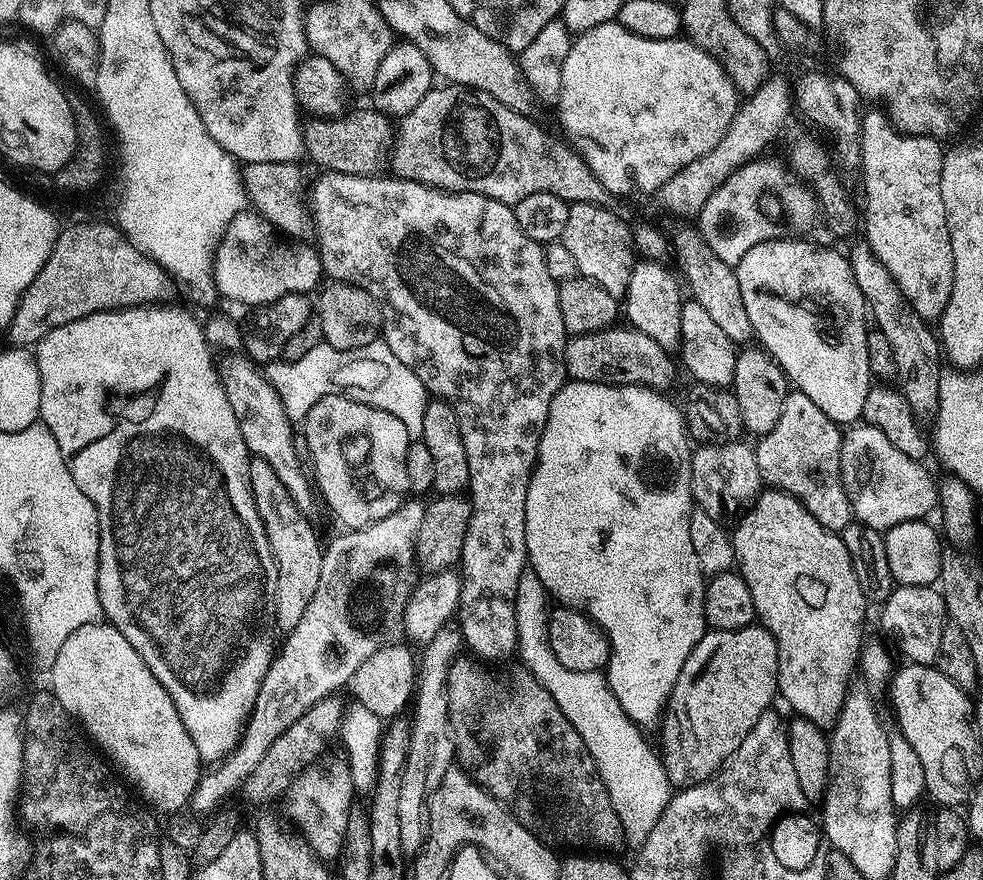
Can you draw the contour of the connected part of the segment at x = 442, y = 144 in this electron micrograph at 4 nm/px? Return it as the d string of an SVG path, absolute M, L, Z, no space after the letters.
M449 83L433 86L426 98L422 98L422 102L418 102L418 106L414 106L414 110L410 110L410 114L399 121L400 133L397 136L395 133L390 144L391 171L399 179L413 180L428 188L439 188L441 192L473 192L512 207L530 194L542 192L550 192L567 204L613 207L616 197L602 186L602 182L599 182L576 150L567 141L558 140L530 119L532 118L525 113L510 110L510 106L502 106L498 98L490 98L490 94L482 90Z

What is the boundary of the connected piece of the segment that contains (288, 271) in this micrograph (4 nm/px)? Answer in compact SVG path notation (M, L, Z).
M245 210L237 214L224 226L224 233L215 247L215 259L212 262L212 274L216 280L216 291L221 297L233 300L236 304L259 306L269 304L286 294L302 292L312 294L321 287L324 267L319 251L304 244L300 238L285 238L264 216L255 210Z

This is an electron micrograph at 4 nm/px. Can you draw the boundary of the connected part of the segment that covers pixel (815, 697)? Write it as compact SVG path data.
M764 490L757 496L755 504L740 519L740 525L731 529L732 545L736 551L736 564L746 586L750 586L750 595L754 598L754 610L756 620L776 640L778 646L778 678L776 686L779 699L785 700L796 711L795 715L802 720L814 722L814 726L830 730L838 722L842 714L842 708L848 698L850 685L853 683L852 675L857 675L860 663L860 653L866 643L864 637L864 611L870 607L869 601L864 595L862 586L858 586L858 574L854 574L854 566L850 562L850 550L846 550L843 535L826 530L806 506L802 506L793 496L787 496L779 490Z

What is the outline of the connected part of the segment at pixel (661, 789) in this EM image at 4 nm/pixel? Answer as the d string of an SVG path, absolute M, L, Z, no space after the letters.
M525 570L522 578L518 578L518 594L516 595L516 646L518 656L529 672L534 673L538 682L550 690L554 702L558 702L558 710L570 718L574 730L582 734L586 742L586 750L594 758L600 771L602 782L610 794L610 802L614 802L614 810L622 822L625 841L639 846L646 838L650 838L650 830L662 818L662 810L666 810L668 801L674 795L672 783L664 769L663 759L655 747L648 745L643 736L641 725L638 725L622 708L614 690L608 685L608 677L603 671L579 672L562 666L562 662L554 654L552 644L548 640L550 623L550 597L542 586L538 574Z

